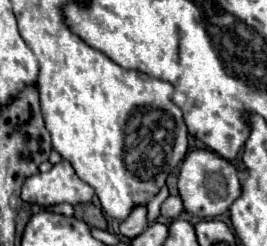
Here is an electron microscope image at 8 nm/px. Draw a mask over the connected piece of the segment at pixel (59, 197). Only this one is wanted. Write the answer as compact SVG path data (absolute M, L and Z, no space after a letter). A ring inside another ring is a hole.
M66 160L54 164L48 172L38 172L26 178L22 186L22 200L28 204L50 206L50 204L80 204L90 202L94 196L92 188L80 180Z

